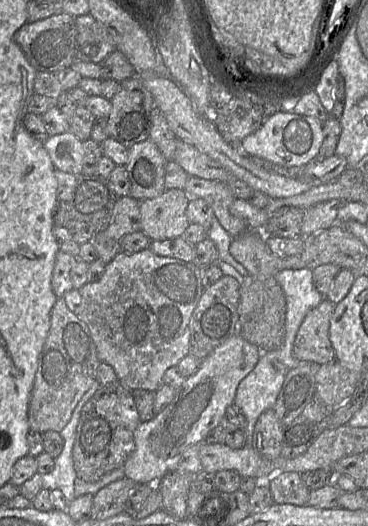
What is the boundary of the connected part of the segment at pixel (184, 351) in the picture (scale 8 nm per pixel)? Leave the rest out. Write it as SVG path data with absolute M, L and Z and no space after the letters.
M150 249L137 253L120 251L107 263L101 279L78 290L83 306L77 316L89 329L99 361L114 369L123 387L130 391L144 389L156 392L164 385L166 370L177 366L189 354L191 318L205 290L202 284L204 270L193 262L159 256Z

